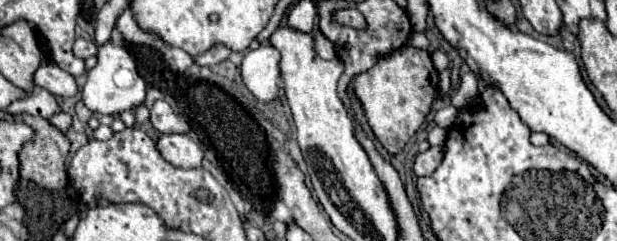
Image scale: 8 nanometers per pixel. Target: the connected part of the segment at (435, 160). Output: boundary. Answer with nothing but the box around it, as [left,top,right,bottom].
[413,147,443,177]

